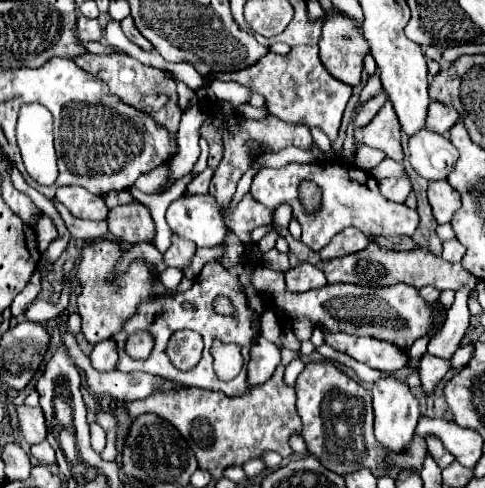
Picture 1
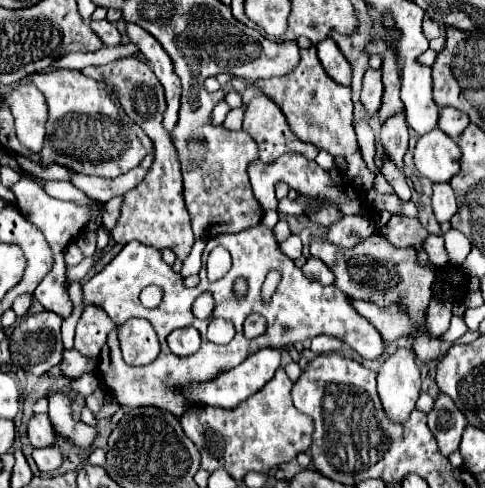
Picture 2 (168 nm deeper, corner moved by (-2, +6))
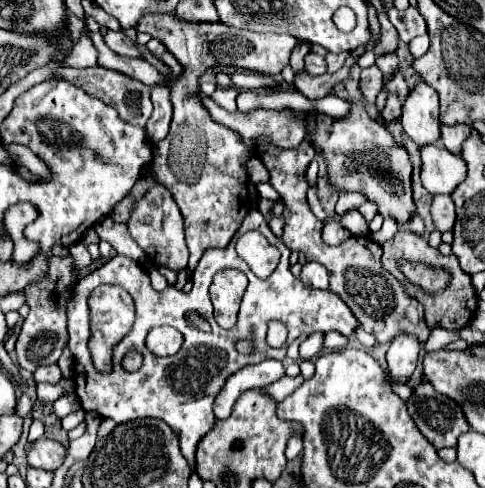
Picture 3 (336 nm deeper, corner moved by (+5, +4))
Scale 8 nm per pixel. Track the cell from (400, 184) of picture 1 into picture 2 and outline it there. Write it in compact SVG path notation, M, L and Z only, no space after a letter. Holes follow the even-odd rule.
M399 112L395 116L391 116L387 122L383 122L379 134L379 144L383 146L383 150L395 160L395 164L401 168L403 166L403 154L407 152L407 122L405 122L405 114Z

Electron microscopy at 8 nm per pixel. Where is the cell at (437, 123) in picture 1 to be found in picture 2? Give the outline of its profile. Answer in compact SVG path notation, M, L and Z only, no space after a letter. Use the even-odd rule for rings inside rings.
M443 108L443 110L441 110L439 128L441 128L447 136L451 136L453 140L457 140L467 126L469 126L467 114L463 114L463 112L455 110L455 108Z

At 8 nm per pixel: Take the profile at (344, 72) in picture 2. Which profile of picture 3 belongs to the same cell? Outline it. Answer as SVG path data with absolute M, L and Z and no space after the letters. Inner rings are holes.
M308 52L304 60L306 60L306 72L310 76L320 76L320 74L326 72L326 60L322 56L318 56L314 52Z

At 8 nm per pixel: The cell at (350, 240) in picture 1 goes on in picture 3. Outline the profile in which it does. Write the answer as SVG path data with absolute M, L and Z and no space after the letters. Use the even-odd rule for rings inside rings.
M330 220L330 222L324 224L322 238L324 238L324 242L326 242L328 246L338 246L338 244L342 244L346 238L350 238L350 232L344 230L344 228L340 226L340 222Z

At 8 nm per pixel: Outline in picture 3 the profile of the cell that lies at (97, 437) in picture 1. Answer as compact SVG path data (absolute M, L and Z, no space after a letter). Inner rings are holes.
M62 396L62 398L58 398L58 400L54 402L54 410L56 410L56 414L58 414L60 418L64 418L64 416L68 416L68 414L80 410L80 408L82 408L82 406L80 406L78 396Z

